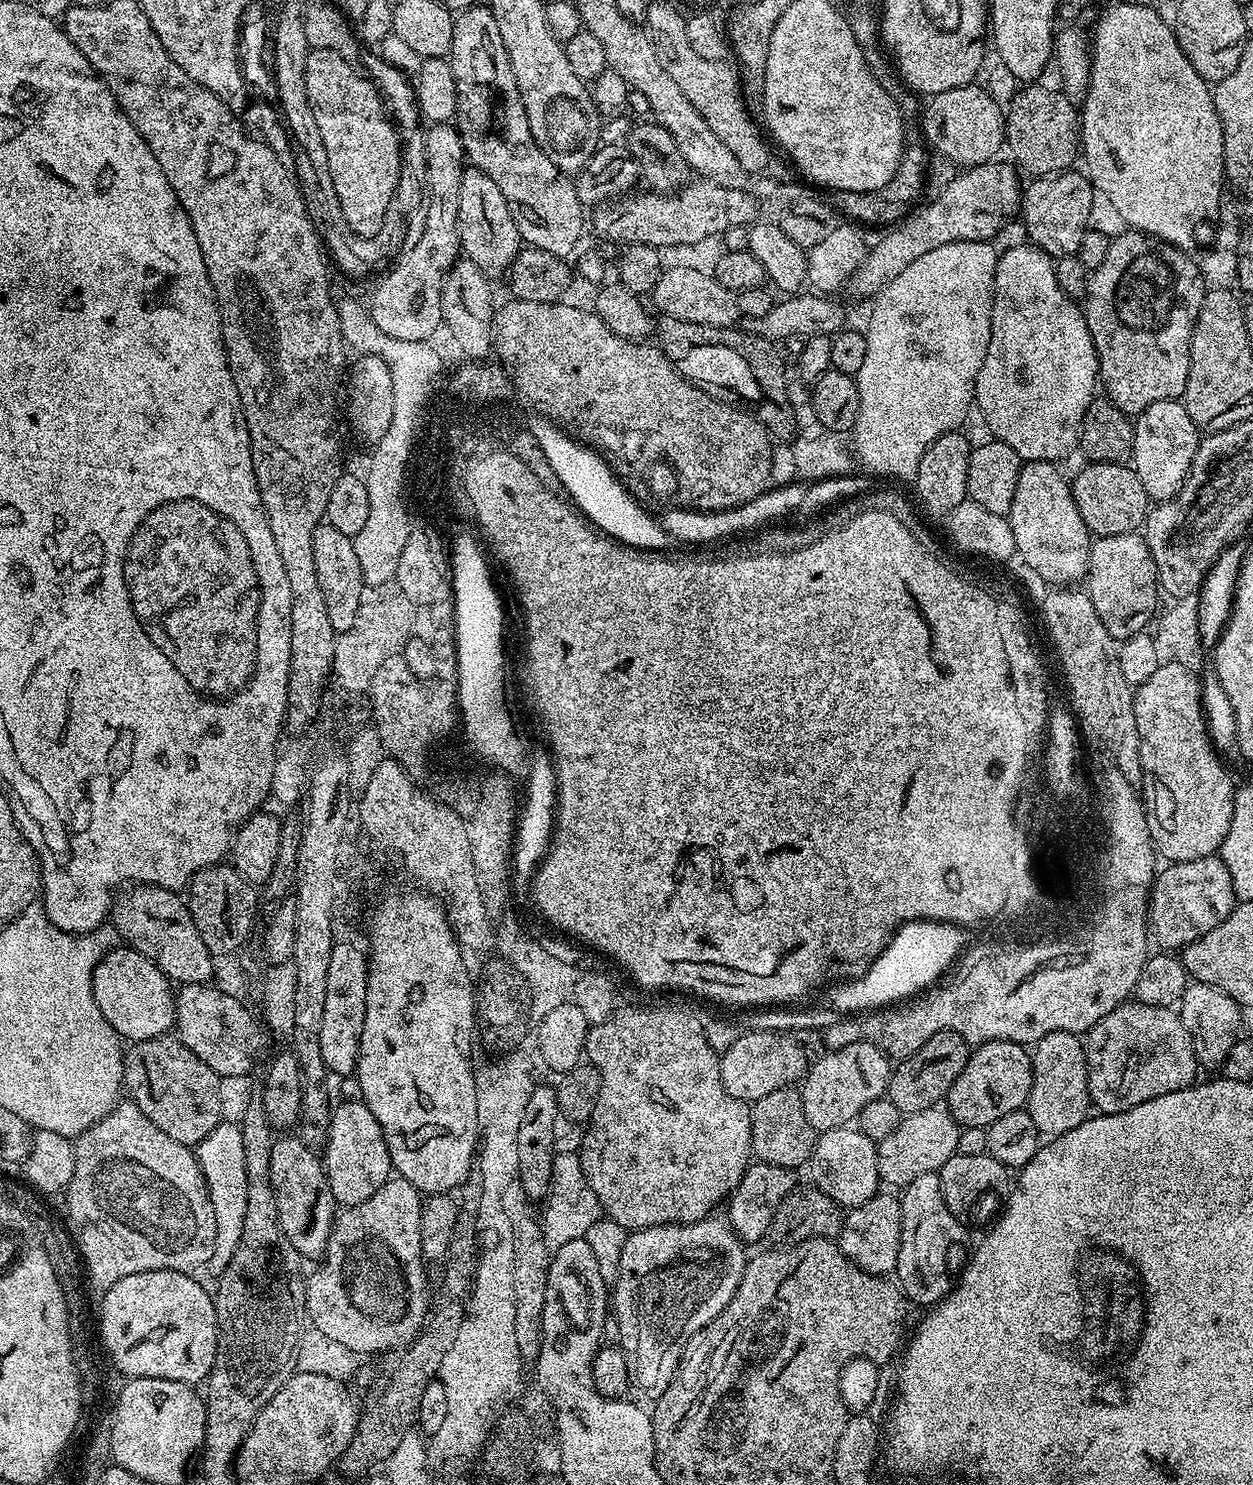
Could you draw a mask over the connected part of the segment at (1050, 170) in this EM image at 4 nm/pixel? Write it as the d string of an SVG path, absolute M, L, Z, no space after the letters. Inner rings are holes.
M1032 82L1021 87L1013 100L1006 105L1004 118L1007 151L1012 151L1011 159L1021 169L1024 167L1032 178L1069 171L1075 165L1072 164L1075 160L1077 163L1078 153L1081 151L1077 105L1072 104L1059 87L1043 88L1042 85L1040 82Z

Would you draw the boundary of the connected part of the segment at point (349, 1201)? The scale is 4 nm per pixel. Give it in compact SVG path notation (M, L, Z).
M353 1098L331 1109L328 1139L322 1145L322 1163L336 1203L344 1208L353 1208L366 1202L366 1198L370 1198L370 1194L377 1192L393 1175L392 1159L388 1153L386 1138L378 1126L378 1118L374 1118L374 1114L370 1114L368 1107L359 1099Z

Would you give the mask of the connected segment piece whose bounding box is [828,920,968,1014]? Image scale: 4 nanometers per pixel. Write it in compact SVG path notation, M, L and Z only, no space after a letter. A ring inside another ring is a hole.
M913 920L899 929L886 950L871 964L863 977L841 981L828 998L840 1014L860 1014L880 1006L899 1003L931 987L965 951L967 932L961 925L947 921Z

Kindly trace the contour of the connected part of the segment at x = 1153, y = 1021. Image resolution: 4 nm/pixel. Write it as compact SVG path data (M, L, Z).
M1125 1002L1110 1010L1106 1018L1102 1018L1086 1033L1086 1047L1089 1098L1095 1111L1100 1114L1142 1106L1142 1102L1150 1102L1150 1098L1190 1088L1197 1079L1196 1055L1186 1026L1173 1009L1159 1008L1157 1004Z

